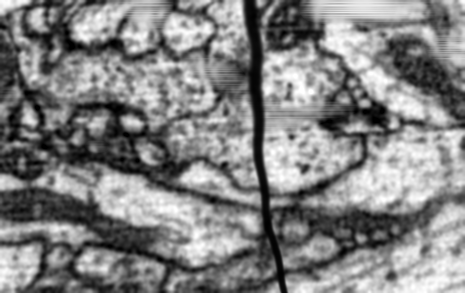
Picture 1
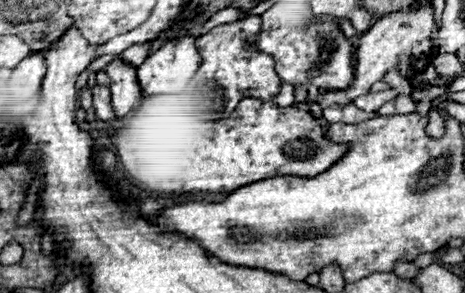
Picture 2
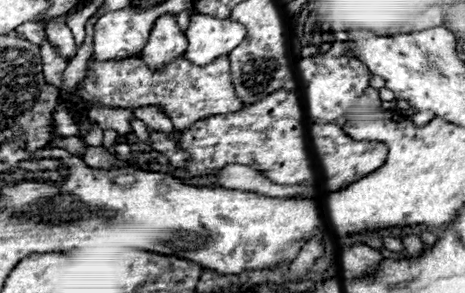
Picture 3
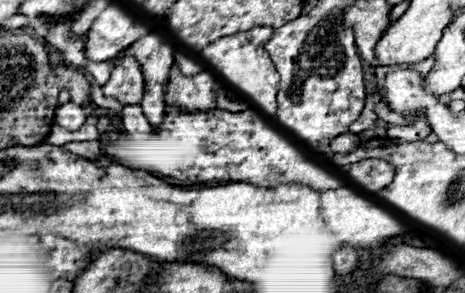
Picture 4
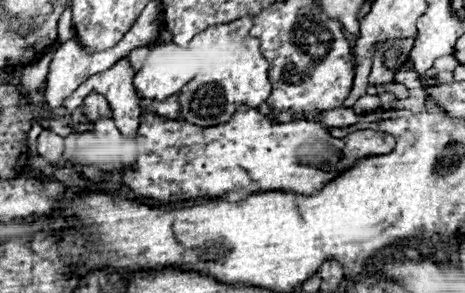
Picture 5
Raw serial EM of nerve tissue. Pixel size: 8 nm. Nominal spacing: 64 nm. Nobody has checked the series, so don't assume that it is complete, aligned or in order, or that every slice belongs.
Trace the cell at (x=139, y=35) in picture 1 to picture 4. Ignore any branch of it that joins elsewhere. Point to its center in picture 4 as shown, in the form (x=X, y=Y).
(x=157, y=53)

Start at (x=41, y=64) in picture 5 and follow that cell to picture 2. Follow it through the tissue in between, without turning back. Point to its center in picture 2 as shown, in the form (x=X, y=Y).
(x=28, y=78)

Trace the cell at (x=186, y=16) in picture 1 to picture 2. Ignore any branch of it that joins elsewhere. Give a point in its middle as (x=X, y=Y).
(x=168, y=72)

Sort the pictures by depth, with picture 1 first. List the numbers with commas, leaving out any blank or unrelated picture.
1, 3, 4, 5, 2

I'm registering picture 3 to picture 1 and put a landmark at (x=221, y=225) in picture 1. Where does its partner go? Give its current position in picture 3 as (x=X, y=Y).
(x=258, y=223)

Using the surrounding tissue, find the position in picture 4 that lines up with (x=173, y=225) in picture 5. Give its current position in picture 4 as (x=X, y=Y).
(x=190, y=208)

